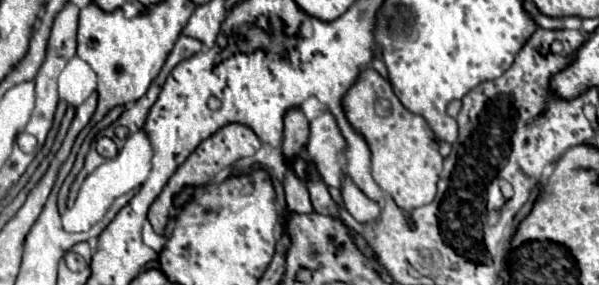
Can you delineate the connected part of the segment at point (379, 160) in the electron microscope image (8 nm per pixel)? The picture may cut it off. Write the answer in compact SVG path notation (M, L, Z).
M369 66L359 72L341 104L347 122L365 138L371 150L371 174L381 190L385 190L403 210L429 204L435 198L435 184L439 180L443 156L439 154L437 138L433 136L427 120L409 112L393 94L391 84Z

